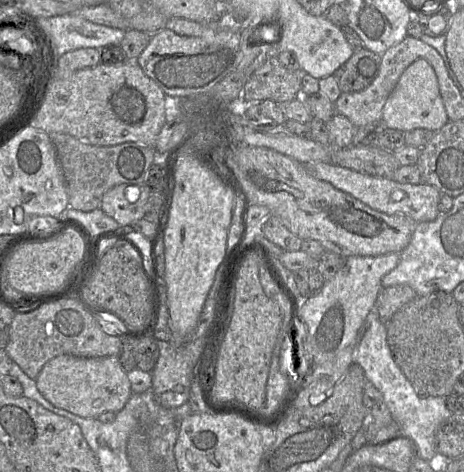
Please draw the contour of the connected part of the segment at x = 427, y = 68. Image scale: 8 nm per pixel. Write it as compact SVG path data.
M426 59L415 60L401 74L394 90L386 100L382 111L382 125L403 131L424 128L437 132L448 121L433 67Z

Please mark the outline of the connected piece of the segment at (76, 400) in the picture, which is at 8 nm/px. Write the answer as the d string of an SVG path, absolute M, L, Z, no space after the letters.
M59 355L43 366L35 381L40 393L55 407L83 418L97 418L104 412L117 413L132 394L130 381L118 356L85 358Z

